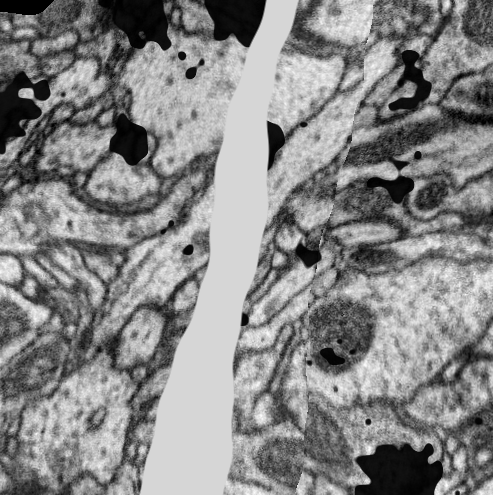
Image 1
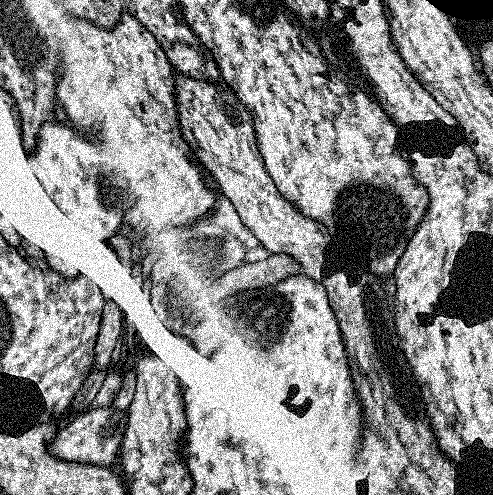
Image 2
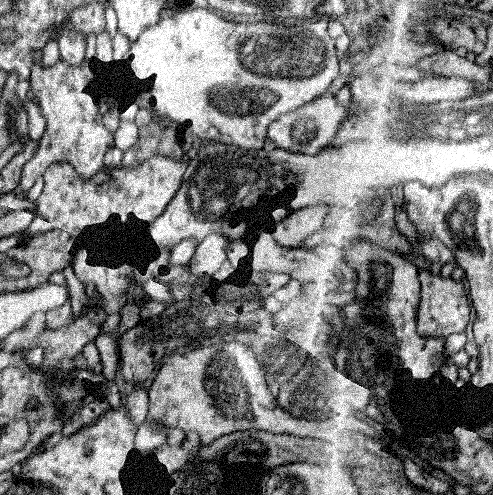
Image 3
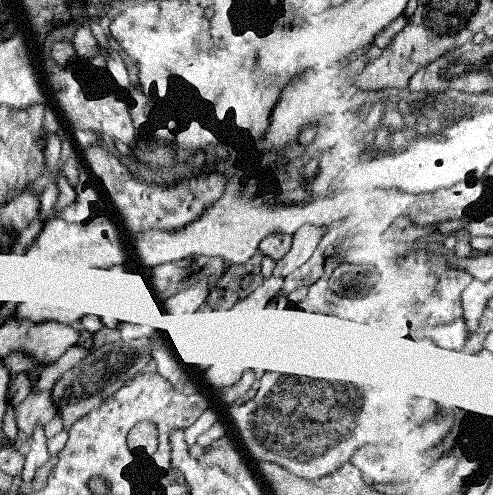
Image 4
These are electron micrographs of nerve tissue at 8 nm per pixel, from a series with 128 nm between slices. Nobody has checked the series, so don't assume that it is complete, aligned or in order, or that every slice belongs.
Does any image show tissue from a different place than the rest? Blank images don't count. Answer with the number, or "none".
2

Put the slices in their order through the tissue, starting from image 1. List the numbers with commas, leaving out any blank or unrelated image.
1, 4, 3

